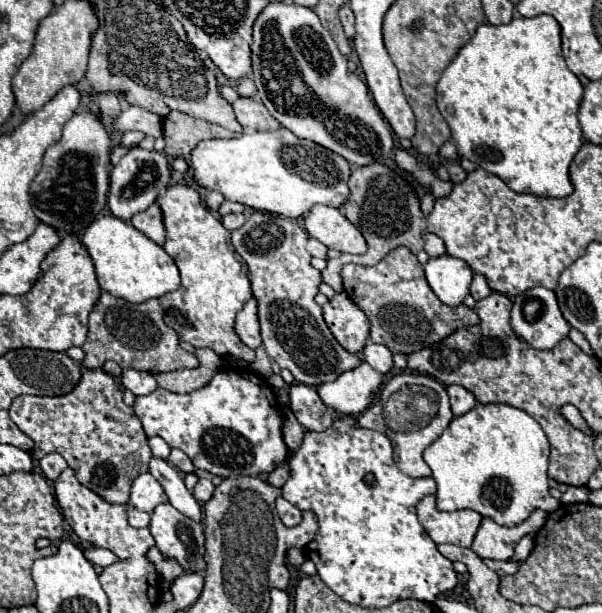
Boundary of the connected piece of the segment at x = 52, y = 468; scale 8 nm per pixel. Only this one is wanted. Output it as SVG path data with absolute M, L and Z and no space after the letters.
M49 453L39 461L39 467L49 481L55 481L61 475L61 471L67 467L67 461L59 453Z

